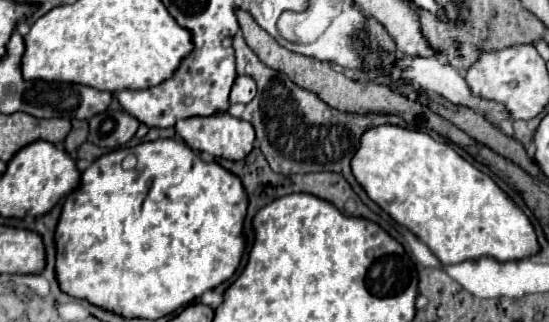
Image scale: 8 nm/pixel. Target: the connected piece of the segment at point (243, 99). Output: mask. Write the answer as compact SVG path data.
M243 75L243 77L235 79L229 101L231 103L249 103L255 97L255 93L257 93L257 87L255 87L253 79L249 79L247 75Z

